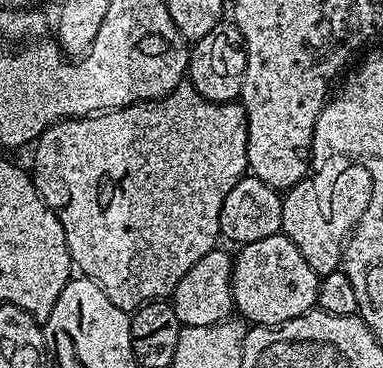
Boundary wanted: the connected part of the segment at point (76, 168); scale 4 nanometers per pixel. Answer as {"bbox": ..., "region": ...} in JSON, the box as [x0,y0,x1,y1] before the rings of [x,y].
{"bbox":[31,82,249,313],"region":[[[182,82],[171,94],[167,94],[158,100],[144,100],[138,104],[132,104],[126,108],[115,108],[111,112],[102,112],[92,116],[83,116],[75,120],[60,120],[53,124],[35,141],[33,152],[33,168],[31,175],[33,185],[37,187],[37,193],[43,198],[43,202],[59,218],[59,222],[65,231],[69,253],[73,259],[73,267],[86,280],[93,280],[119,306],[123,311],[132,313],[143,304],[158,298],[172,297],[175,286],[203,254],[212,252],[218,247],[221,236],[221,211],[227,194],[246,175],[249,167],[247,158],[247,118],[245,109],[240,103],[213,104],[205,100],[193,89],[193,85]]]}

